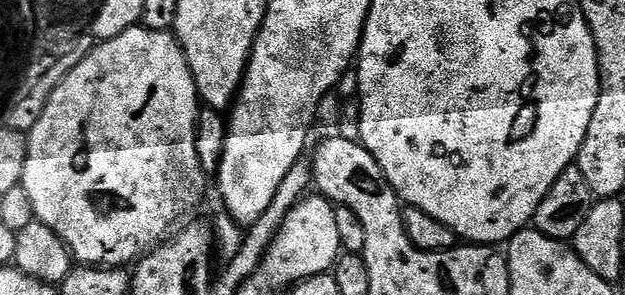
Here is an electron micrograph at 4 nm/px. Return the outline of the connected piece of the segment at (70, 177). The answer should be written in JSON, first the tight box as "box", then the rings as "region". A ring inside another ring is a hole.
{"box":[22,26,210,269],"region":[[[137,26],[97,43],[92,51],[82,58],[82,62],[78,62],[78,66],[74,66],[74,70],[70,70],[70,74],[62,78],[54,94],[50,94],[46,110],[42,110],[42,118],[38,118],[32,131],[27,133],[28,153],[22,186],[26,194],[30,194],[36,219],[50,226],[50,230],[54,230],[54,234],[62,238],[62,242],[68,246],[68,251],[81,265],[121,269],[135,265],[141,256],[151,252],[181,223],[179,220],[187,212],[194,211],[204,200],[204,187],[210,184],[210,180],[202,170],[202,162],[198,162],[196,119],[200,117],[201,107],[202,101],[196,94],[196,83],[190,74],[190,66],[180,49],[180,43],[171,31],[159,32]]]}

